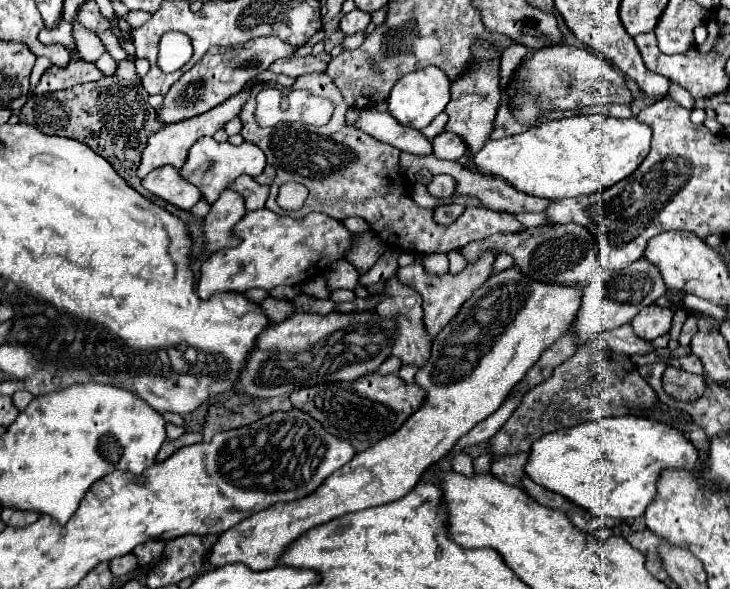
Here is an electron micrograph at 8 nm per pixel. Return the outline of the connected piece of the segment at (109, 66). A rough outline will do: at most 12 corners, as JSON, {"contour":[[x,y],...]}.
{"contour":[[109,54],[97,60],[105,76],[117,72],[117,62]]}

